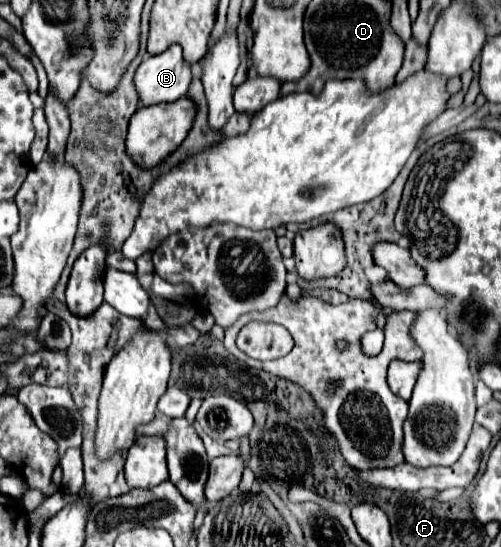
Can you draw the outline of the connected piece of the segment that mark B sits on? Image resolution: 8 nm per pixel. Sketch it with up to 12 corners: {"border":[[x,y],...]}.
{"border":[[171,45],[139,65],[143,105],[187,95],[191,65]]}

